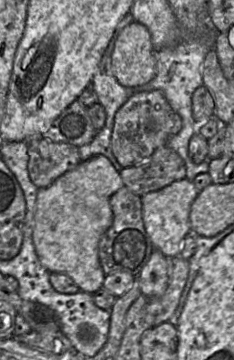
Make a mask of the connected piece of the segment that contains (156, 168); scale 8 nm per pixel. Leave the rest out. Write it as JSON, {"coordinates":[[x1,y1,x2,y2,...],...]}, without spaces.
{"coordinates":[[164,145,142,163,123,168,120,176,130,191,142,197,186,178,186,166,175,150]]}

